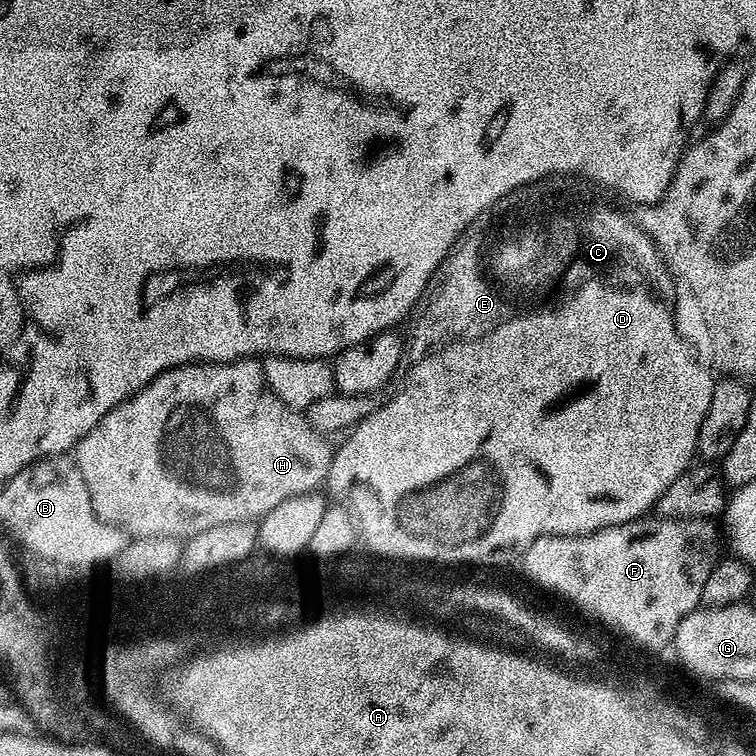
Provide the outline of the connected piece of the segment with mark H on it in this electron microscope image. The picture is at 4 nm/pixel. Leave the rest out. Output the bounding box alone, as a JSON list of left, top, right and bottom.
[74,358,334,537]

